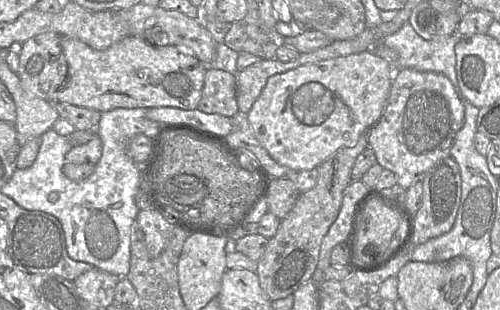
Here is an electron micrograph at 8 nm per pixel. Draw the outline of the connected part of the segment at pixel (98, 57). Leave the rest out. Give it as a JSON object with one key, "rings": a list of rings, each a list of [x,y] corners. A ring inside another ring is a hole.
{"rings":[[[61,36],[68,73],[53,102],[97,110],[101,113],[117,108],[174,107],[197,109],[204,85],[206,65],[190,52],[173,45],[155,46],[142,36],[127,36],[98,51],[84,42]]]}

